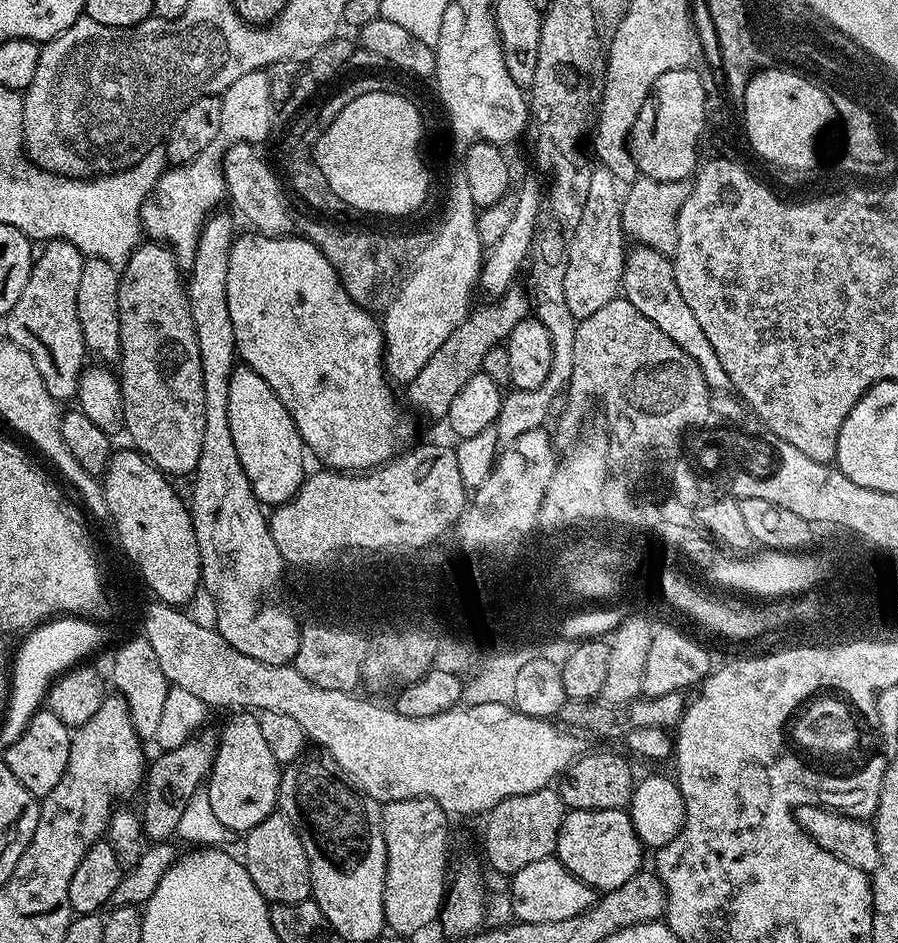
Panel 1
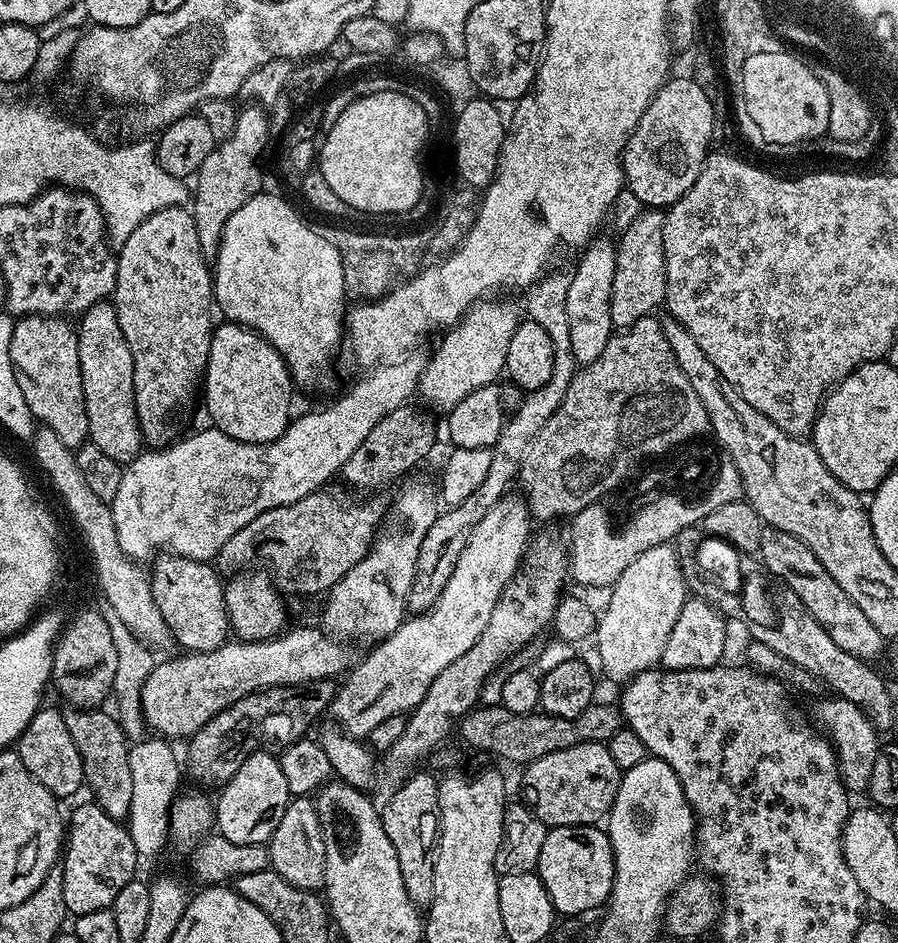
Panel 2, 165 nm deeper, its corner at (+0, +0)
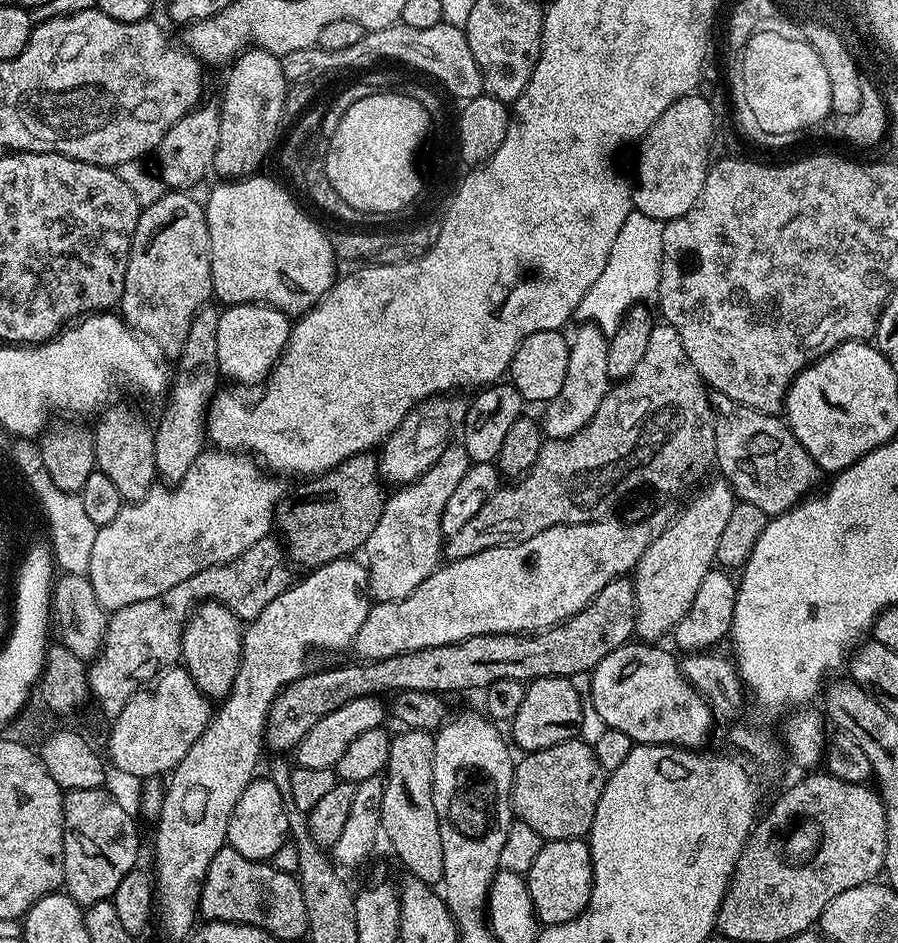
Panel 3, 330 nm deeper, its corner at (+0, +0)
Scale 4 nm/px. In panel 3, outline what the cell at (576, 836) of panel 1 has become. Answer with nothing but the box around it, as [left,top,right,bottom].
[526,839,592,925]

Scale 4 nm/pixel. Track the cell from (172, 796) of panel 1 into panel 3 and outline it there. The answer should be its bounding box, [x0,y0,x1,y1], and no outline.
[266,578,636,753]

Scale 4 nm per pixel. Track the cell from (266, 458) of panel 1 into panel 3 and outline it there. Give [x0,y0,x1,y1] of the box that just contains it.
[218,304,293,385]

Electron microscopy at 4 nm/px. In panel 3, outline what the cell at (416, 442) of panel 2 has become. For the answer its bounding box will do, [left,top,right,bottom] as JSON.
[274,452,386,570]

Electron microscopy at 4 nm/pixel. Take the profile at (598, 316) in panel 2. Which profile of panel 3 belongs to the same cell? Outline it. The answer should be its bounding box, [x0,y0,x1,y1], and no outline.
[542,324,610,440]

